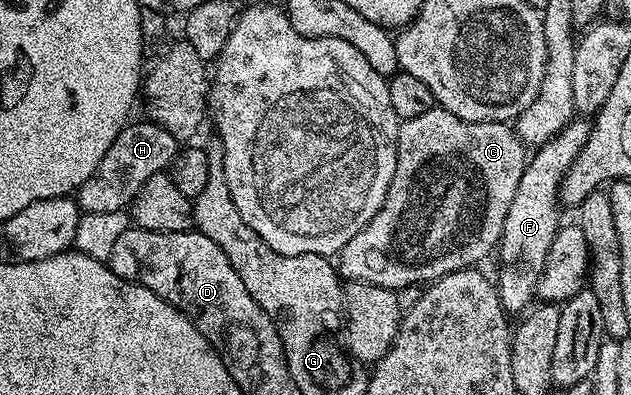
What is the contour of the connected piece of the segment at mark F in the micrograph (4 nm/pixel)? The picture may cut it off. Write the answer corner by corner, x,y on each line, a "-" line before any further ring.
573,118
557,136
539,145
539,148
533,151
536,153
533,156
531,153
527,161
522,182
518,182
518,190
514,190
514,202
510,202
510,210
506,210
506,222
498,245
498,253
500,252
498,291
500,305
504,307
505,313
513,314
512,312
520,311
523,313
533,303
531,300
536,296
536,287
546,266
551,243
554,242
556,232
562,227
560,184
570,170
574,158
578,158
578,154
586,146
591,133
592,126
587,119

